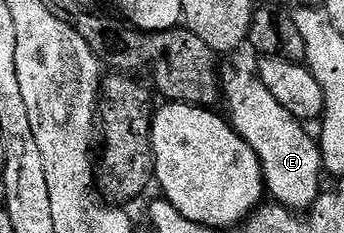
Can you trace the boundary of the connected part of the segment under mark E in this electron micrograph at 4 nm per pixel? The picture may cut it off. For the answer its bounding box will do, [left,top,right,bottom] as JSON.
[221,69,323,213]

